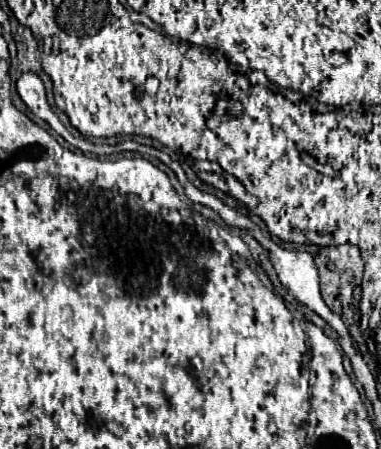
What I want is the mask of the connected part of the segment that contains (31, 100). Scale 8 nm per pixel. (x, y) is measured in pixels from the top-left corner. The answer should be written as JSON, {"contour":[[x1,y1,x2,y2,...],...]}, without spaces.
{"contour":[[25,72,21,74,21,78,17,80,17,92,21,96,21,100,27,104,27,108,41,120,45,120,59,136,69,136,67,128,59,122,59,118,55,116,55,112,51,110,47,98,45,98,45,86,41,82,41,78,33,72]]}

